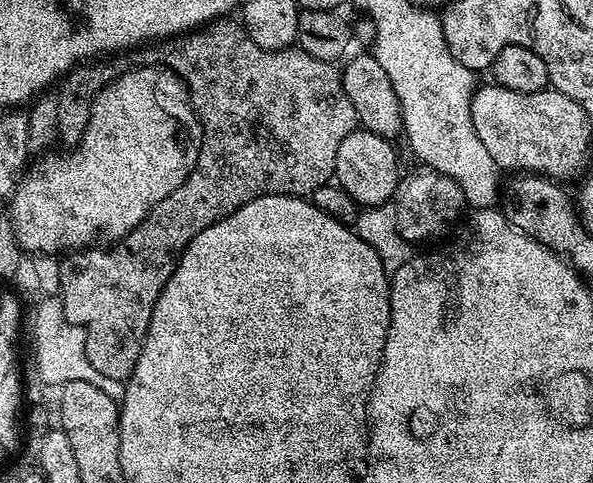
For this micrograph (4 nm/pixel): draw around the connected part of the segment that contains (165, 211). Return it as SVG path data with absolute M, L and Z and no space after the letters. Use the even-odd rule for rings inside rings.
M221 18L187 34L173 36L155 45L157 58L166 67L173 68L184 79L184 84L188 87L188 96L192 99L192 108L196 111L197 118L200 119L200 128L204 133L200 136L200 153L196 156L196 165L193 168L191 165L190 171L185 175L184 181L174 190L174 194L162 198L162 202L158 202L158 206L154 206L145 220L130 235L125 236L122 242L115 246L104 246L104 254L86 254L83 250L73 250L60 260L60 295L58 299L64 304L64 313L72 314L72 310L76 306L86 306L88 310L94 312L94 316L90 316L90 318L98 318L98 320L94 320L96 326L100 326L98 322L102 322L102 328L94 328L98 332L86 332L86 340L90 345L93 366L102 374L106 374L106 378L127 381L128 377L132 375L134 366L138 362L138 354L144 345L144 335L150 326L150 318L156 305L156 299L162 294L170 274L174 274L176 264L180 261L184 248L191 240L198 238L198 234L202 234L202 230L206 230L206 226L214 226L214 222L222 222L222 218L234 214L234 210L246 206L246 202L254 202L254 198L262 198L263 196L311 197L312 192L318 190L318 186L329 183L333 179L338 158L338 146L342 146L342 138L346 138L346 134L357 131L358 121L354 114L354 105L350 103L350 98L346 98L346 90L342 86L340 72L335 63L314 58L303 52L299 46L282 50L266 50L262 46L258 46L258 42L254 42L254 38L250 38L247 28L239 23L236 23L237 25L231 24L230 21L231 19ZM70 262L112 262L118 266L120 276L116 280L72 280L68 274L70 266L72 266Z

